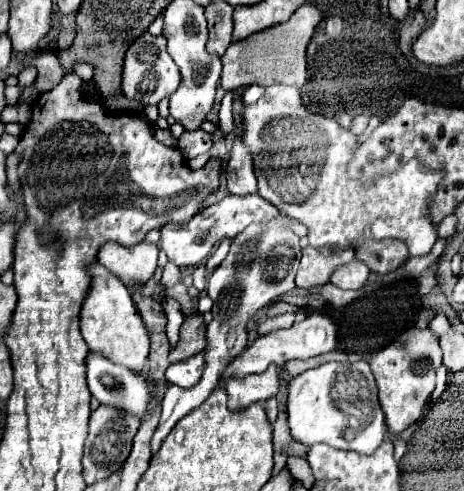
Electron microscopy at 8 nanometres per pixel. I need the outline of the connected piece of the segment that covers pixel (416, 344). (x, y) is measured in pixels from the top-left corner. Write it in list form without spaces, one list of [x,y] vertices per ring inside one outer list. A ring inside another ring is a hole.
[[[407,332],[401,334],[393,344],[379,350],[371,358],[371,370],[379,388],[379,404],[385,414],[387,432],[401,434],[413,422],[421,418],[427,398],[435,390],[435,370],[441,364],[441,348],[439,340],[429,332]]]

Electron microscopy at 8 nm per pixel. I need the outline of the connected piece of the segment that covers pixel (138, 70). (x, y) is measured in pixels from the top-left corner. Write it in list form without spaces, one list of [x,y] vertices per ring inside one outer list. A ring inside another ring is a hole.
[[[143,32],[127,50],[125,54],[125,68],[123,68],[123,94],[129,100],[137,100],[141,104],[159,104],[163,98],[169,98],[181,82],[181,74],[177,64],[171,60],[167,52],[167,38],[165,36],[151,36]]]

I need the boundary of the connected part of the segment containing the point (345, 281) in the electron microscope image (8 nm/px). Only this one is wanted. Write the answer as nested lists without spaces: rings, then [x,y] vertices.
[[[357,260],[357,262],[345,264],[343,268],[337,268],[337,272],[333,272],[331,276],[331,284],[343,290],[353,290],[353,288],[365,286],[369,276],[371,276],[371,270]]]

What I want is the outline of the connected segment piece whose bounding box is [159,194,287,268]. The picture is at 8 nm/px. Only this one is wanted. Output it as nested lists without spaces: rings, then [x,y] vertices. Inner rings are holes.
[[[229,194],[219,204],[205,208],[203,212],[195,214],[187,224],[167,224],[161,228],[161,240],[159,248],[167,254],[169,262],[175,266],[197,266],[205,262],[205,258],[211,254],[213,246],[223,238],[235,238],[239,232],[243,232],[249,224],[267,224],[273,218],[287,218],[281,210],[277,210],[271,202],[261,198],[259,194],[247,194],[247,196],[233,196]]]

